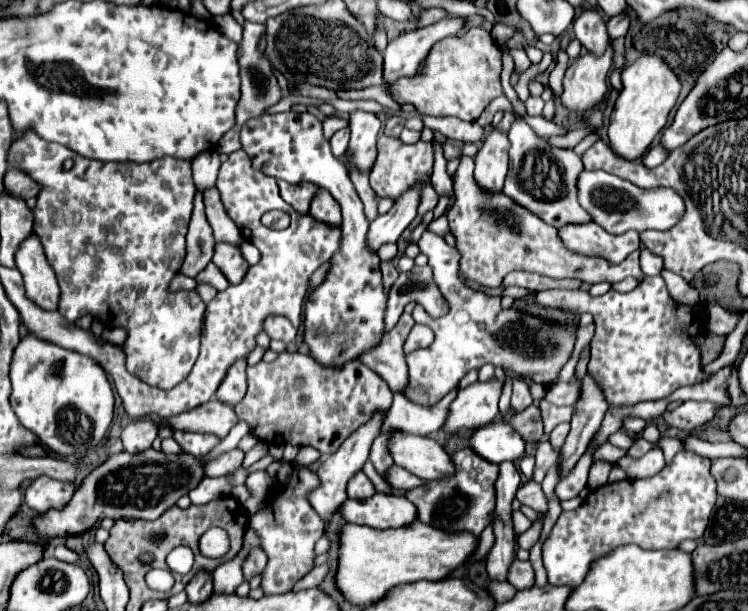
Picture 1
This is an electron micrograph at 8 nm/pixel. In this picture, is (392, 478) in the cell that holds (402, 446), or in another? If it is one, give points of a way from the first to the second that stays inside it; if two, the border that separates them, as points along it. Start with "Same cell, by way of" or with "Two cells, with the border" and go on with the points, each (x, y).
Two cells, with the border (394, 463), (412, 475), (420, 477), (424, 483)

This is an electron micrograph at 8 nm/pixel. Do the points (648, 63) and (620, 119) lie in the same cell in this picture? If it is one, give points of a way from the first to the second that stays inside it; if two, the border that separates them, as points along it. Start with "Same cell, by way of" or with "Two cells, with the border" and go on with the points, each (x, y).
Same cell, by way of (634, 110)

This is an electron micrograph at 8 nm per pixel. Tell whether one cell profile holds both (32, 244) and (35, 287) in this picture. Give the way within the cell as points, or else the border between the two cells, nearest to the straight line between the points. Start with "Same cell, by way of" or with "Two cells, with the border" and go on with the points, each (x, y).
Same cell, by way of (27, 266)

